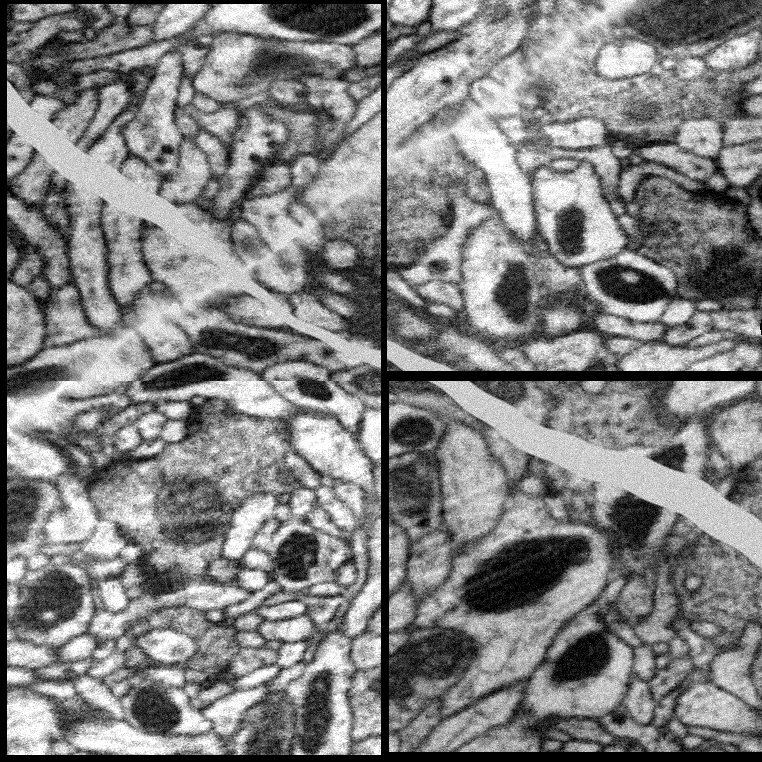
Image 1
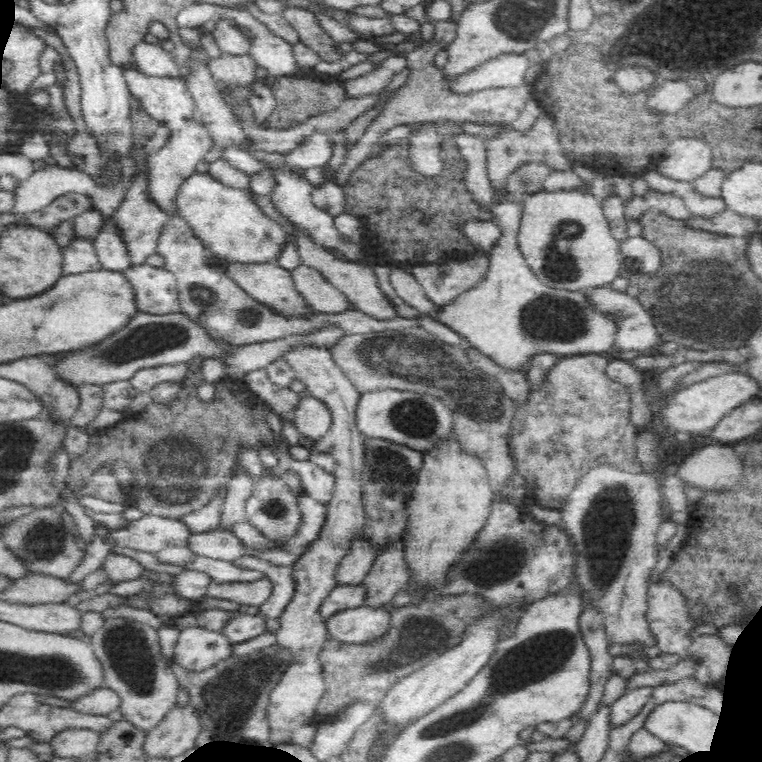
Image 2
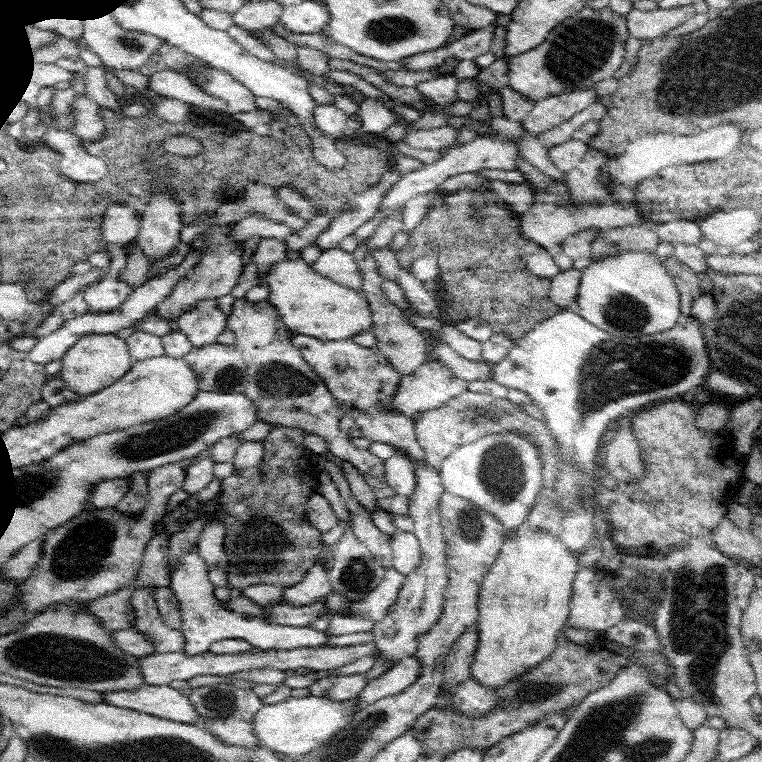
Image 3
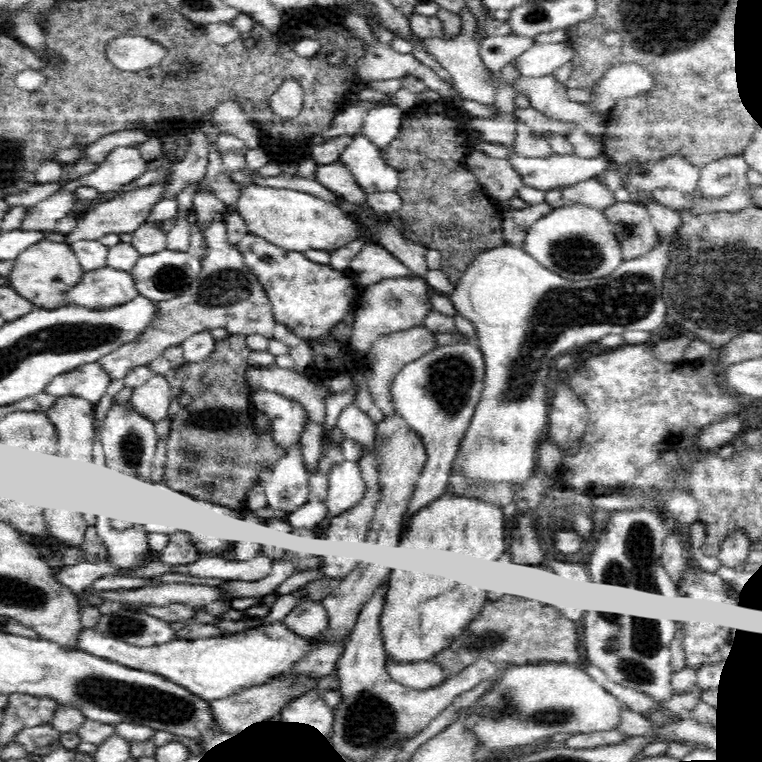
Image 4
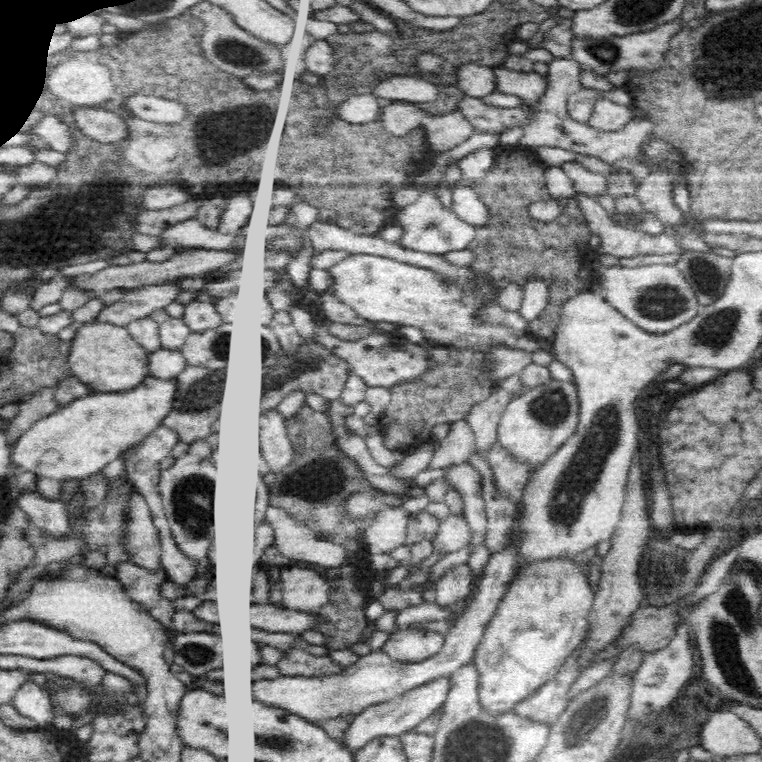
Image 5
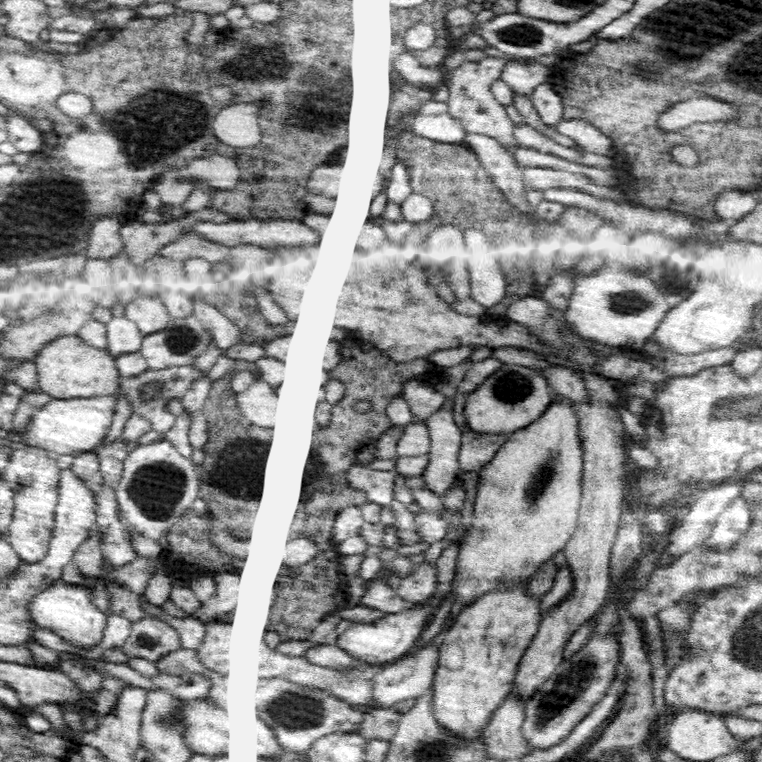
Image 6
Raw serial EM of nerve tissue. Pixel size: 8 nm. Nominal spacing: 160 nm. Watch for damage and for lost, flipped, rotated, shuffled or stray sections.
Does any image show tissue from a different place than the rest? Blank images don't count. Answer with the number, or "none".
none

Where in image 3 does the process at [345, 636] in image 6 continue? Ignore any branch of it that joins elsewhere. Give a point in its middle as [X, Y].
[399, 676]

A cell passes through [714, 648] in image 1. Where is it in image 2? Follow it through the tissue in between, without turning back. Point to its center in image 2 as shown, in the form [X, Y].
[715, 653]

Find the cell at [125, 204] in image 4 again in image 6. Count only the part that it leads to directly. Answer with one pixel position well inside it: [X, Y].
[19, 345]

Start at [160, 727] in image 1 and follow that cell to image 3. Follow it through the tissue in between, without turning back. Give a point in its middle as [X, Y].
[230, 707]

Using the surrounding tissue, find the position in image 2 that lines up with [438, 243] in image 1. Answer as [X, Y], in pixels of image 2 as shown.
[430, 248]

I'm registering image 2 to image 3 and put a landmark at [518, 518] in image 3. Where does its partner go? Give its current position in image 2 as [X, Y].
[438, 460]

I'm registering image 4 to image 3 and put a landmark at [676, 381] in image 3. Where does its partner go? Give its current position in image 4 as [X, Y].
[620, 326]

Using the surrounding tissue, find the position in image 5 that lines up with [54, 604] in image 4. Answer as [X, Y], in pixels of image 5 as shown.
[139, 641]

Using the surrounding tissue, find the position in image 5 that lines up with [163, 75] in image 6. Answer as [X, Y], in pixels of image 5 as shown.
[238, 79]

